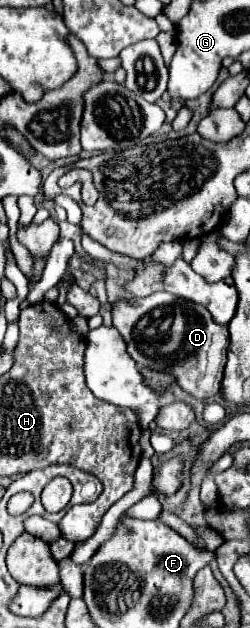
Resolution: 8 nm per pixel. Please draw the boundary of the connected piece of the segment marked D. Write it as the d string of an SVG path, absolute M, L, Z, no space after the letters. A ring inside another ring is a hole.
M154 292L144 298L120 302L112 310L112 316L114 328L122 334L128 354L140 368L172 374L174 382L186 394L198 400L216 396L220 392L230 334L228 326L212 322L212 316L204 306L168 292Z

